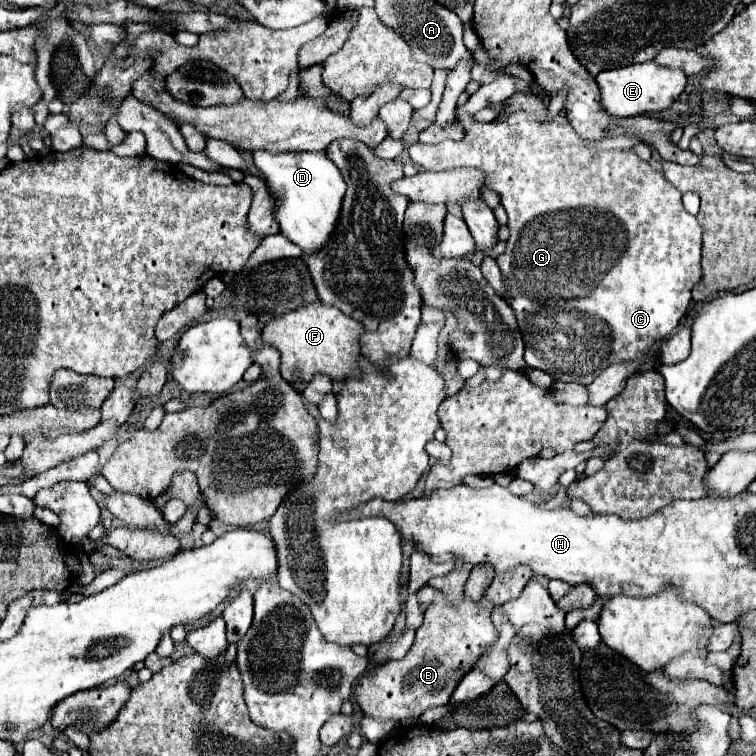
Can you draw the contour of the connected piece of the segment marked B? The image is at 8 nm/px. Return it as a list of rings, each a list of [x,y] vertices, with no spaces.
[[[436,593],[434,603],[424,613],[424,623],[416,629],[416,641],[400,661],[388,661],[378,665],[374,673],[360,679],[354,697],[366,717],[382,721],[416,719],[426,709],[446,705],[458,681],[480,659],[486,645],[494,643],[496,629],[490,613],[478,603],[462,597],[458,605],[452,605],[444,593]]]

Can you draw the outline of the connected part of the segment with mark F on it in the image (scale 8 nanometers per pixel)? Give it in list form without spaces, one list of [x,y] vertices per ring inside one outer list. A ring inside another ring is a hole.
[[[316,301],[312,305],[304,305],[292,313],[286,313],[278,319],[272,319],[262,329],[262,341],[270,347],[276,347],[282,357],[280,373],[282,377],[302,393],[304,385],[312,381],[314,375],[322,373],[334,381],[346,381],[350,377],[360,375],[360,335],[364,325],[344,315],[338,307],[322,305]]]

